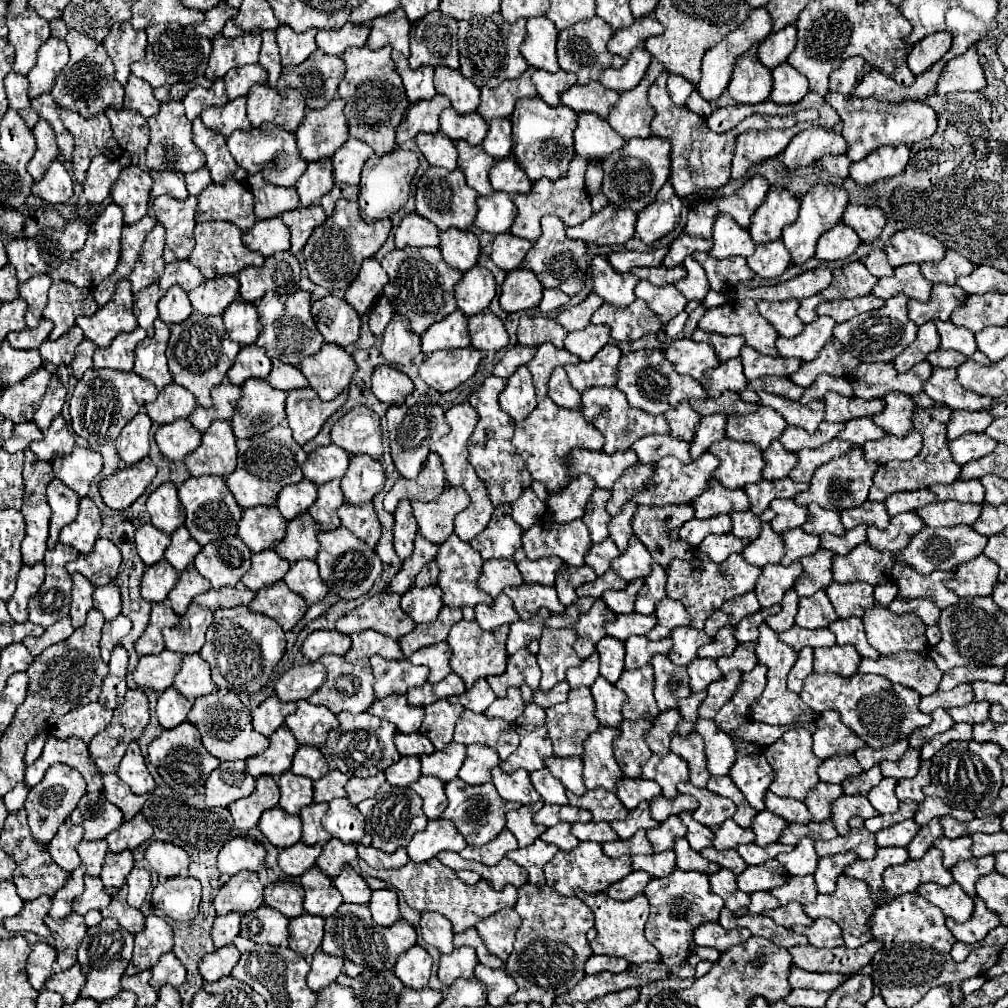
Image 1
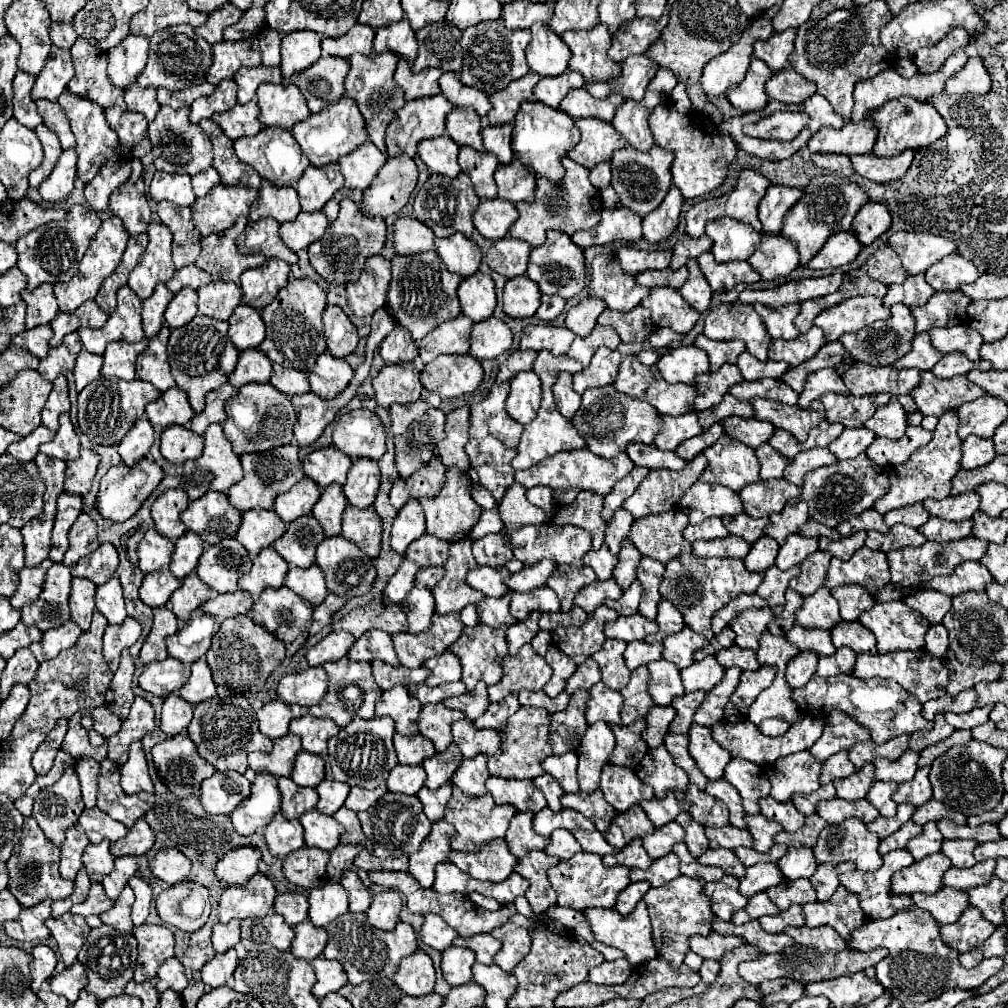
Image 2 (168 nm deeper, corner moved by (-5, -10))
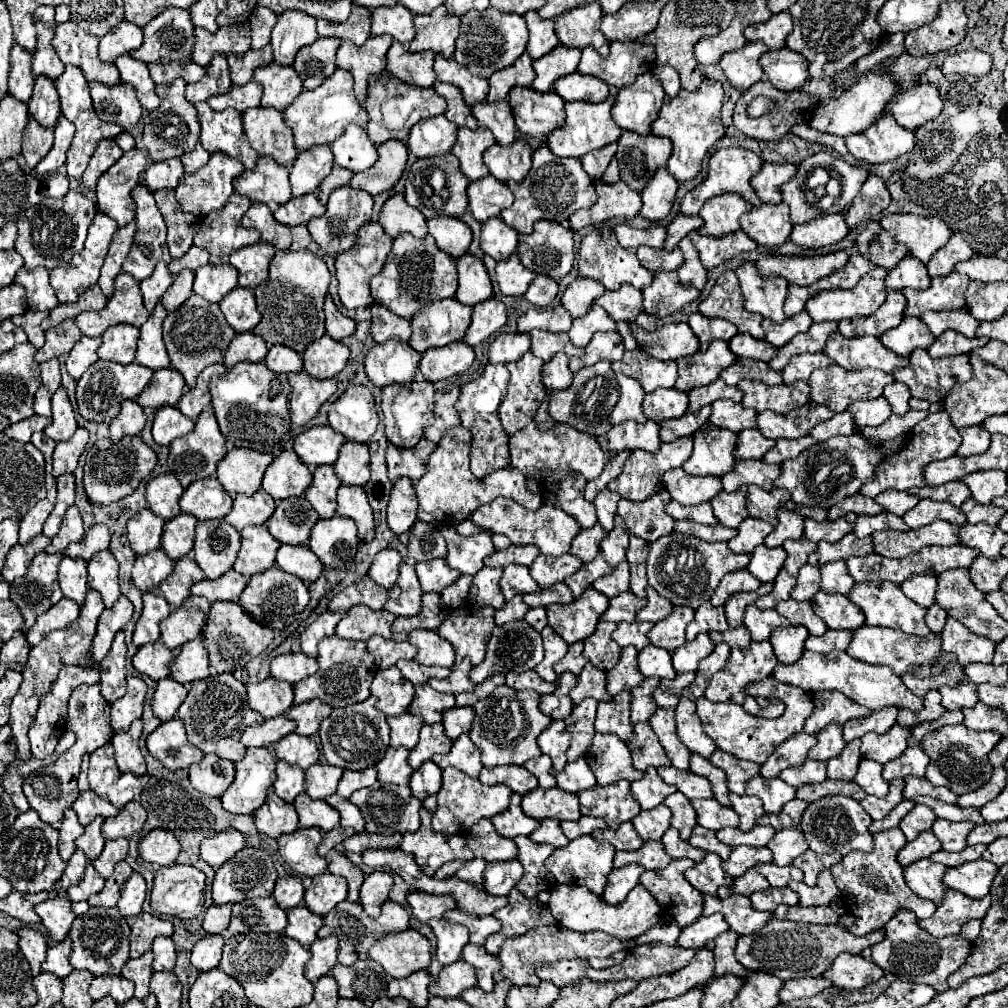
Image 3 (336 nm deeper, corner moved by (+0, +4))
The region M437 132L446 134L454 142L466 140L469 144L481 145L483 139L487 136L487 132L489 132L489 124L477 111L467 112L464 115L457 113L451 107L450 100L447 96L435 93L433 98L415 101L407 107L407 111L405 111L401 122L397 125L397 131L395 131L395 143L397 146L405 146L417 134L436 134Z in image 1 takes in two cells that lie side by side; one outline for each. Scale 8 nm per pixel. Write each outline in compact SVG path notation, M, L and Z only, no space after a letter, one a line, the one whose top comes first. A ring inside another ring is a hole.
M435 93L435 96L429 100L419 100L410 104L397 125L396 145L405 146L420 133L440 132L440 114L450 107L449 98L439 93Z
M453 107L440 114L440 132L454 142L466 140L472 145L481 145L489 132L489 124L477 111L461 115Z

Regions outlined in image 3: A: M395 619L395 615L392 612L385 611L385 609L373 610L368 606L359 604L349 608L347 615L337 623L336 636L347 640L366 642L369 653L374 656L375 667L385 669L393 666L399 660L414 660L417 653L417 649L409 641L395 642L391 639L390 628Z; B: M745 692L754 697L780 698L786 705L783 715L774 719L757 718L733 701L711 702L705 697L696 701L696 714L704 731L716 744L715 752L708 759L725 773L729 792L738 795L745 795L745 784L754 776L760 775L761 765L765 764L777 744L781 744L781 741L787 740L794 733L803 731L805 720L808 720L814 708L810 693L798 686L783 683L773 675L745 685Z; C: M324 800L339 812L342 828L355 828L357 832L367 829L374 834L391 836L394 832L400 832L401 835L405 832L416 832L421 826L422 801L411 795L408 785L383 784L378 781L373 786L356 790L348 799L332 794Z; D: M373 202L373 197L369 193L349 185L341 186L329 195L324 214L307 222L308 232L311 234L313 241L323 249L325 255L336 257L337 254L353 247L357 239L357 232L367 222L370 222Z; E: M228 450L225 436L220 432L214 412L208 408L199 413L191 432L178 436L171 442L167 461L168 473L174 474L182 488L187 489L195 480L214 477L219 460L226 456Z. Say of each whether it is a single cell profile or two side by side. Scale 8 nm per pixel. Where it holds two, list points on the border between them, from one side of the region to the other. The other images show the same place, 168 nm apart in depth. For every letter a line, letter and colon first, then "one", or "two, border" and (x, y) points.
A: two, border (390, 639), (376, 634), (371, 635), (366, 641)
B: two, border (716, 749), (722, 749), (740, 759), (753, 761), (760, 766)
C: two, border (348, 799), (358, 807), (366, 828)
D: one
E: one

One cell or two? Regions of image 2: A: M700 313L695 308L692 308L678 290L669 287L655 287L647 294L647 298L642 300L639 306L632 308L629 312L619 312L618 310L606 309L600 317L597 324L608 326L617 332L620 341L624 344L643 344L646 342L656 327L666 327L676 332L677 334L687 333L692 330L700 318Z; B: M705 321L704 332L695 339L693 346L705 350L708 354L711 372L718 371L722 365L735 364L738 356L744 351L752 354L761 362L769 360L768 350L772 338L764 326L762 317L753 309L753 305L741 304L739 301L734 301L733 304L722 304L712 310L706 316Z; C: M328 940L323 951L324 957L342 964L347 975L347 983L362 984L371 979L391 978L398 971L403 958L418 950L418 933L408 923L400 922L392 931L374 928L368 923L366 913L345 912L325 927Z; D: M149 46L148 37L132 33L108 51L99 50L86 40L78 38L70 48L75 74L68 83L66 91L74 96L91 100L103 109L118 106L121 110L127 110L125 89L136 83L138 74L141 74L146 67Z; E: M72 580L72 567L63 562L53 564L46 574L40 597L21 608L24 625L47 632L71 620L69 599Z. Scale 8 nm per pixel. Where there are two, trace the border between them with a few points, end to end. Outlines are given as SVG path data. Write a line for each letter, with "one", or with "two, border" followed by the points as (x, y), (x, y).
A: two, border (640, 305), (643, 305), (650, 312), (651, 322), (655, 327)
B: two, border (703, 332), (706, 337), (716, 340), (739, 338), (744, 343), (746, 350)
C: one
D: two, border (107, 51), (107, 77), (117, 87), (124, 89)
E: one

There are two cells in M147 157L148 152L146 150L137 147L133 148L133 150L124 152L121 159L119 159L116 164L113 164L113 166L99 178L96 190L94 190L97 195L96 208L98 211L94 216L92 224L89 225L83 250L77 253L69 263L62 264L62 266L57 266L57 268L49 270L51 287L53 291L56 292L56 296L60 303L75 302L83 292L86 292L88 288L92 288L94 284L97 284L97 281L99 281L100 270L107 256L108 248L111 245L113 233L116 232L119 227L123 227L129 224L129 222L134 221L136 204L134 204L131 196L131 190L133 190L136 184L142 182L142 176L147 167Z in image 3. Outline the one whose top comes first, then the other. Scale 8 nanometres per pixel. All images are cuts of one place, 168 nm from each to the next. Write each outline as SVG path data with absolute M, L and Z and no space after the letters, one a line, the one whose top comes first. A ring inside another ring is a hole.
M137 147L124 152L121 159L104 172L97 182L94 190L97 210L113 218L120 227L134 221L136 204L131 190L142 182L147 157L148 152Z
M97 211L92 224L89 225L83 250L77 253L69 263L49 270L51 287L56 292L60 303L75 302L83 292L86 292L88 288L92 288L94 284L97 284L100 277L100 270L107 256L108 248L111 245L113 233L119 227L113 218L103 214L103 212Z

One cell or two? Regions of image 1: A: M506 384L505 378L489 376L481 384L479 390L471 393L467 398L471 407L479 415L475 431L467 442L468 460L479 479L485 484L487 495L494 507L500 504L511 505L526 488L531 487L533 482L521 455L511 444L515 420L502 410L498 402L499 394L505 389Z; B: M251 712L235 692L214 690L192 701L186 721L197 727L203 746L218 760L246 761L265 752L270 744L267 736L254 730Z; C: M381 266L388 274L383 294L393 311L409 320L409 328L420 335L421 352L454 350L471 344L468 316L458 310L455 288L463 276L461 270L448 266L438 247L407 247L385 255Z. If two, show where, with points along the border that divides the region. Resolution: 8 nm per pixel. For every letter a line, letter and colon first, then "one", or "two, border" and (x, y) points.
A: one
B: one
C: two, border (457, 309), (441, 319), (433, 321), (419, 334)

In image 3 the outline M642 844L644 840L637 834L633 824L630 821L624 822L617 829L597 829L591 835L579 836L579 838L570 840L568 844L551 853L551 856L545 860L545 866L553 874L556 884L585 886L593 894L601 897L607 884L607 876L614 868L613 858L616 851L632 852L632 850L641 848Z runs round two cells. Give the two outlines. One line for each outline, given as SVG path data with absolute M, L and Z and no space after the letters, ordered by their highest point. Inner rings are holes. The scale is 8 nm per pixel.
M630 821L624 822L617 829L597 829L590 836L593 836L599 842L608 842L610 846L615 848L615 851L632 852L632 850L637 850L644 844L644 840L637 834Z
M590 835L579 836L570 840L568 844L555 849L551 856L545 860L545 866L553 874L556 884L572 884L585 886L593 894L601 897L603 889L607 884L607 876L614 868L613 858L616 851L608 842L599 842Z

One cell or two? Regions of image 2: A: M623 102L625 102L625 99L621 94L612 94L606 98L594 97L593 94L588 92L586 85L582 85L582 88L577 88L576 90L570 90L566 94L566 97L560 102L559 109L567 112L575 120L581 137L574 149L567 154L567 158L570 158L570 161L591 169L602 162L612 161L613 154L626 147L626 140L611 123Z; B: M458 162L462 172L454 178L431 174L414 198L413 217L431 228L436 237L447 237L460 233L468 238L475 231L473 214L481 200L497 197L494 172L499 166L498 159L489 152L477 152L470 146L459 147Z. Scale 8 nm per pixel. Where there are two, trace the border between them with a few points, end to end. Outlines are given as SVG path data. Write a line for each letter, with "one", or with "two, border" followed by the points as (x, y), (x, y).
A: two, border (575, 121), (579, 118), (596, 117), (599, 120), (610, 123)
B: two, border (462, 172), (469, 177), (480, 200)

